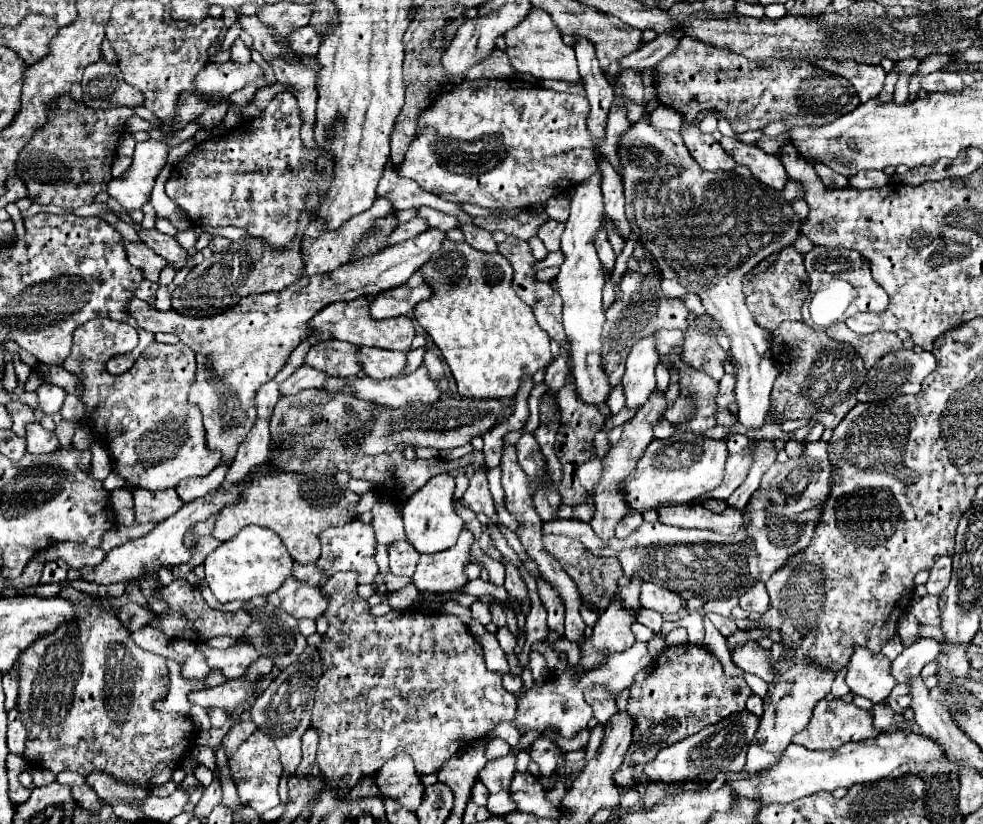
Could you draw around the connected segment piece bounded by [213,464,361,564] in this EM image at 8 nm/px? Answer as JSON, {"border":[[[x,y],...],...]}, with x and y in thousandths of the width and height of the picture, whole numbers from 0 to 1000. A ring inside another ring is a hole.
{"border":[[[269,563],[258,569],[257,585],[253,585],[241,614],[231,614],[225,619],[217,650],[229,658],[237,653],[247,638],[261,636],[282,646],[300,682],[316,684],[325,677],[325,646],[335,638],[349,638],[357,633],[361,629],[361,614],[365,604],[365,600],[345,590],[339,578],[278,572]]]}

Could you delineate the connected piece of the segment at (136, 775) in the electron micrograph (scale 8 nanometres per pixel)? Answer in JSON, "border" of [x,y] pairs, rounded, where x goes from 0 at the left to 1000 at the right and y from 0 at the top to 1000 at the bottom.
{"border":[[[101,726],[101,731],[93,735],[74,733],[74,740],[78,740],[78,755],[60,760],[54,769],[40,774],[19,799],[17,857],[27,883],[27,922],[54,939],[74,934],[86,942],[93,934],[109,934],[119,947],[135,949],[145,956],[174,947],[176,934],[194,915],[200,886],[196,874],[188,867],[158,862],[158,852],[166,850],[172,840],[168,799],[143,789],[135,779],[133,767],[127,765],[117,745],[119,738],[115,738],[109,726]]]}

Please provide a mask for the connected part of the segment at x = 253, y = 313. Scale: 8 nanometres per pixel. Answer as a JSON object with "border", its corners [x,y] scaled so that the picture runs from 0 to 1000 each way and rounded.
{"border":[[[436,277],[418,291],[394,299],[388,308],[353,318],[335,333],[325,333],[322,337],[306,337],[286,354],[245,362],[237,374],[211,386],[184,383],[178,376],[162,379],[141,362],[133,364],[131,379],[145,400],[154,405],[178,405],[186,417],[198,425],[200,461],[192,473],[192,488],[198,488],[204,498],[213,546],[223,549],[227,561],[235,561],[245,536],[259,517],[261,502],[257,488],[261,473],[280,459],[280,454],[290,444],[294,430],[308,415],[314,400],[312,391],[339,367],[355,367],[363,359],[384,359],[390,352],[412,345],[445,303],[449,303],[453,289],[455,284],[451,279]]]}

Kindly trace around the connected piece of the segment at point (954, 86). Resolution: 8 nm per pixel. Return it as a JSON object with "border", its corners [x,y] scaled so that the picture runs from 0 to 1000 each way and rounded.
{"border":[[[952,86],[937,98],[936,108],[944,112],[977,112],[980,108],[980,103],[977,91]]]}

